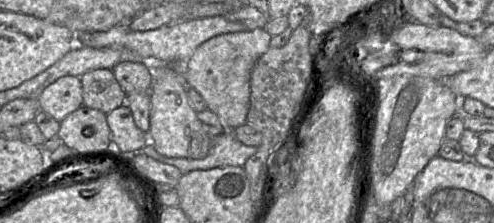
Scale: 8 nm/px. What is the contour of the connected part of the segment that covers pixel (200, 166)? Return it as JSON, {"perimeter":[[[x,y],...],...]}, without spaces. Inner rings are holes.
{"perimeter":[[[233,130],[211,137],[207,156],[203,159],[170,158],[159,154],[153,145],[145,145],[143,153],[159,162],[177,167],[182,174],[222,166],[240,166],[257,152],[258,147],[246,146],[235,137]]]}

